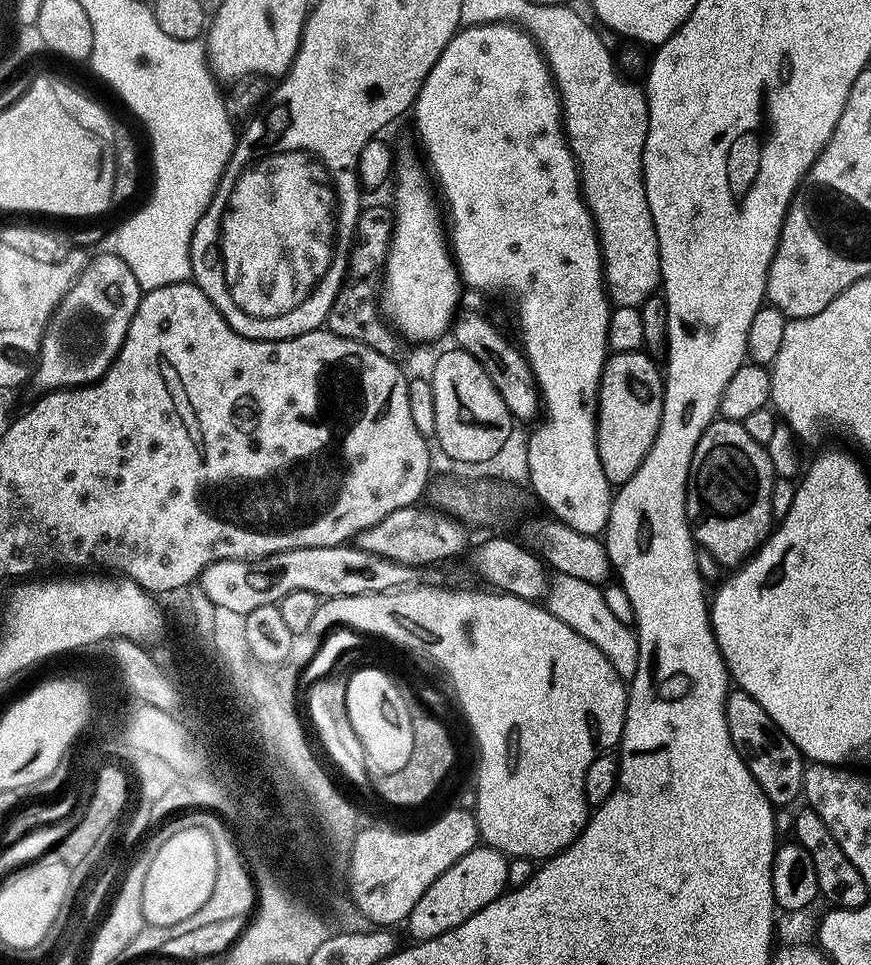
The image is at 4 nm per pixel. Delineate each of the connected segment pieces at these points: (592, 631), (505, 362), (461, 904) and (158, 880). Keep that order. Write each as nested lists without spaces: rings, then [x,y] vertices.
[[[553,575],[546,588],[546,607],[550,614],[554,614],[554,618],[566,622],[570,630],[594,642],[594,646],[598,646],[598,650],[606,654],[610,666],[614,666],[616,673],[625,682],[630,682],[634,678],[638,670],[638,650],[640,649],[635,631],[623,625],[622,621],[613,615],[613,611],[606,606],[602,591],[597,585],[582,582],[582,578]]]
[[[461,311],[452,322],[450,336],[456,339],[454,344],[457,349],[470,354],[482,366],[486,377],[490,378],[494,389],[502,396],[502,401],[505,402],[513,421],[535,421],[541,415],[540,387],[536,385],[532,367],[528,365],[523,351],[513,341],[512,345],[482,313]]]
[[[477,846],[470,849],[450,870],[446,870],[437,880],[432,883],[430,890],[414,902],[414,910],[410,910],[406,921],[406,929],[412,935],[413,941],[429,940],[438,938],[447,932],[453,932],[466,918],[474,918],[482,906],[490,906],[498,897],[504,895],[508,888],[506,870],[508,869],[509,857],[497,848]]]
[[[180,828],[173,836],[165,838],[155,849],[154,862],[146,870],[146,882],[142,882],[142,914],[145,924],[154,926],[174,926],[174,922],[183,922],[190,914],[202,910],[218,888],[218,865],[214,838],[210,838],[208,828]]]

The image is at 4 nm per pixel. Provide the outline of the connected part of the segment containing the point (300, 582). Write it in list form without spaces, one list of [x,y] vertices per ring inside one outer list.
[[[354,544],[334,547],[298,547],[255,560],[222,559],[204,568],[198,581],[203,597],[218,608],[244,615],[260,606],[277,605],[293,591],[312,591],[319,598],[364,596],[413,585],[417,569],[370,554]]]

